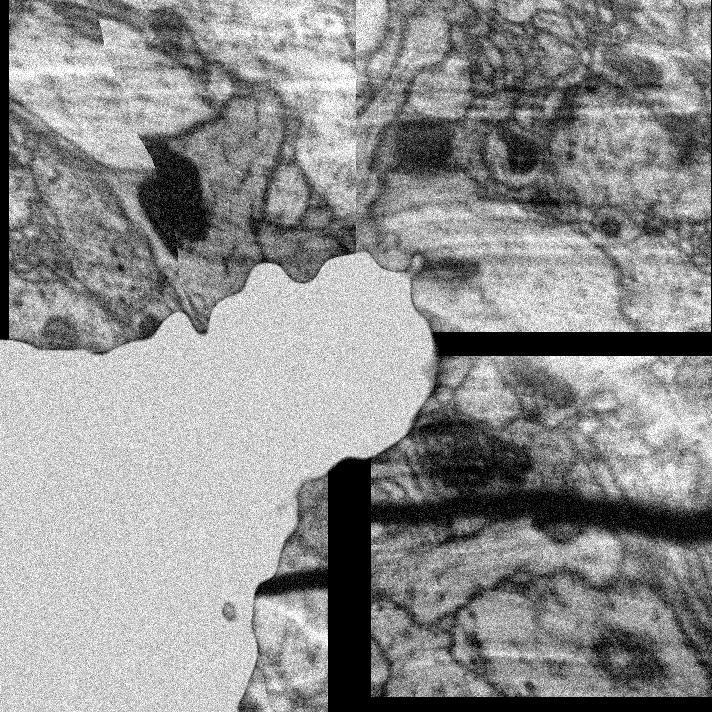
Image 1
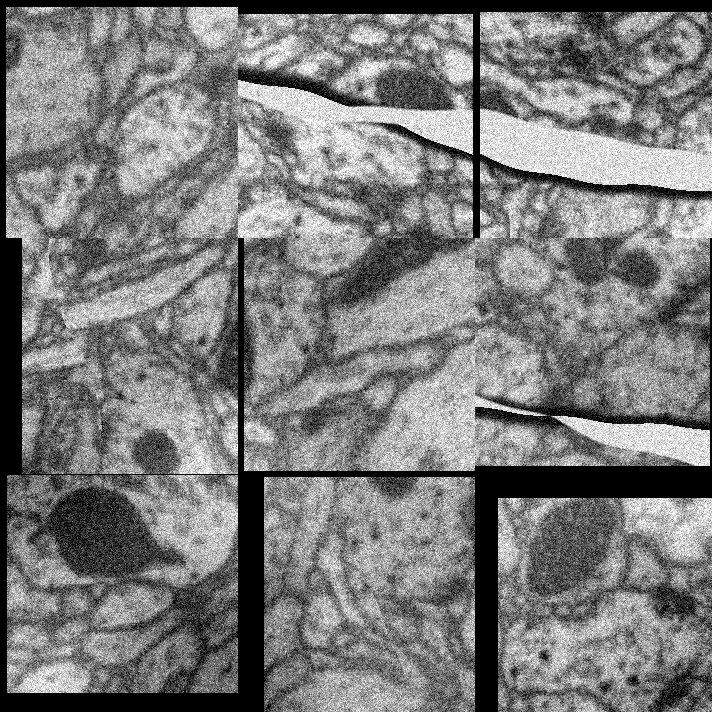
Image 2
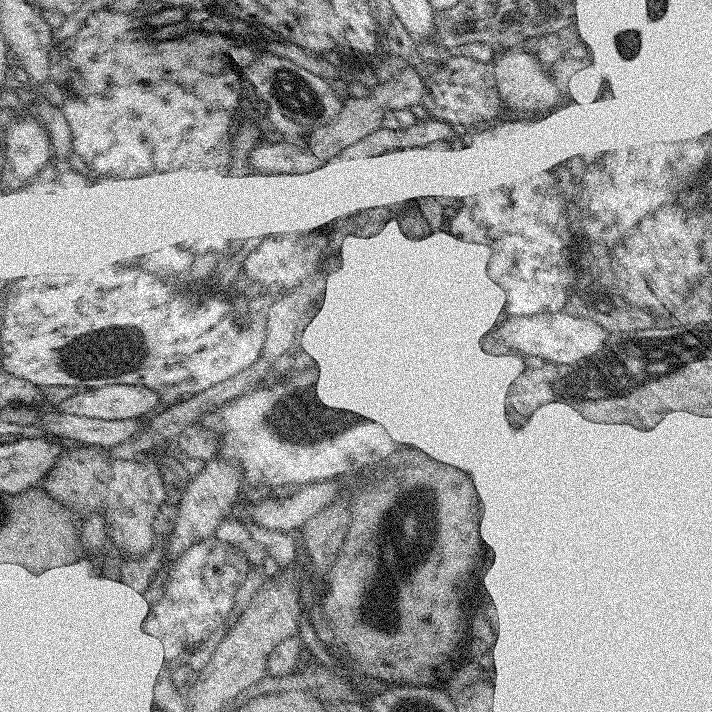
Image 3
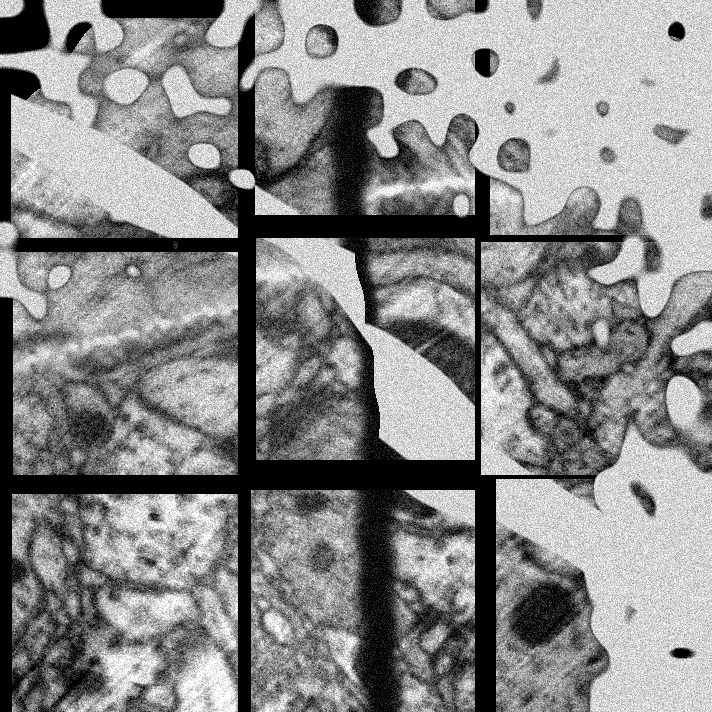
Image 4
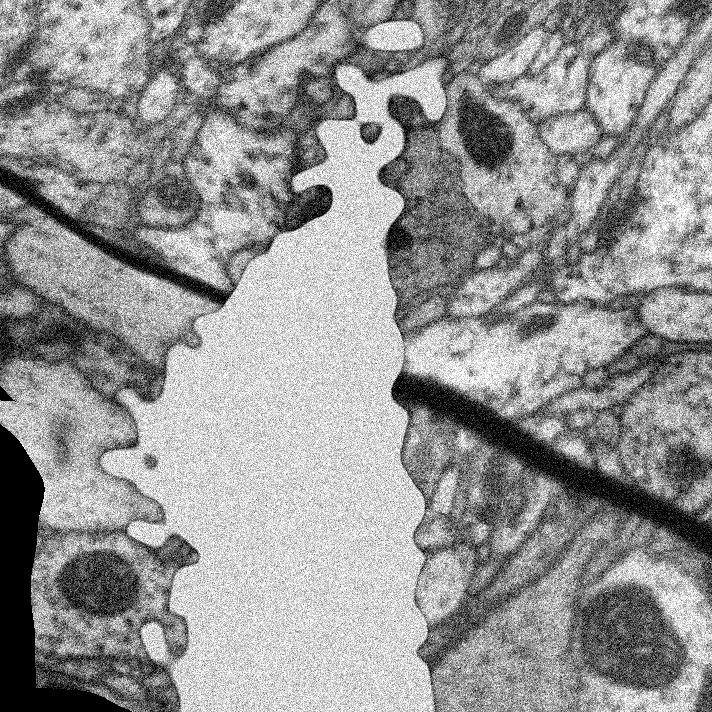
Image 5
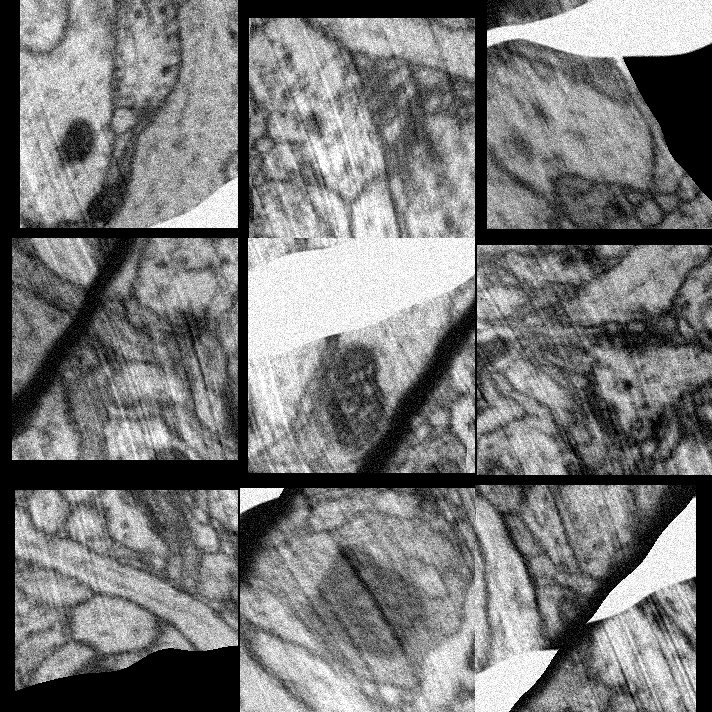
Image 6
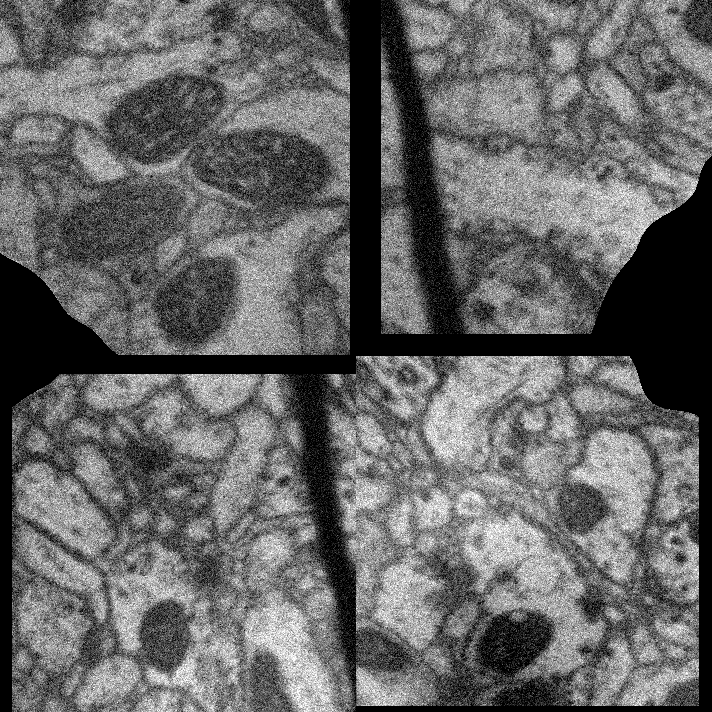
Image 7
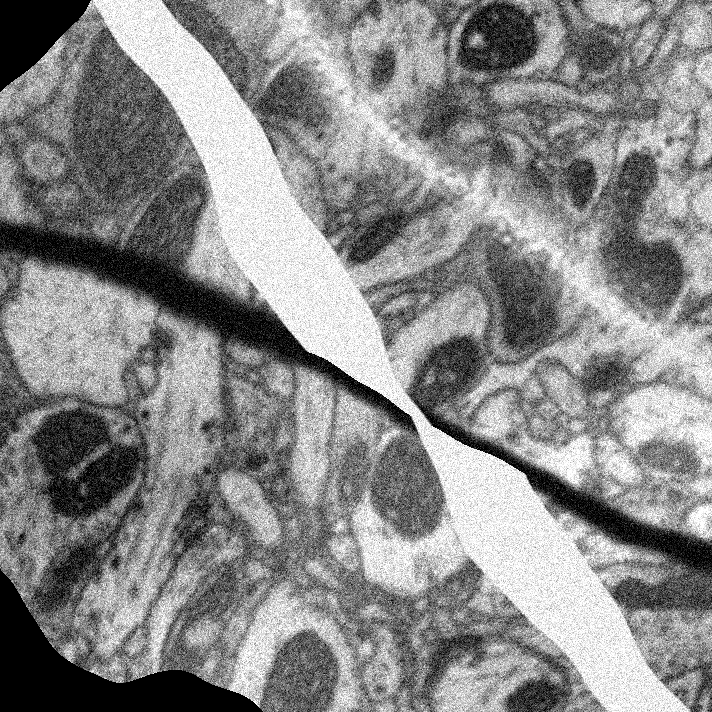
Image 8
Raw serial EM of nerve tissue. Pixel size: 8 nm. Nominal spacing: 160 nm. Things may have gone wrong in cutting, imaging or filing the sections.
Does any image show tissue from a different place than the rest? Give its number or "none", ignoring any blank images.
1

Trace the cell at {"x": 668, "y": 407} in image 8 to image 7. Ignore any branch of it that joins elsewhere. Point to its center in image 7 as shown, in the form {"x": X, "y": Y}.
{"x": 455, "y": 432}

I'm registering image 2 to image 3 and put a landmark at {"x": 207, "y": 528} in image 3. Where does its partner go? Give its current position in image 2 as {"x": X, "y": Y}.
{"x": 204, "y": 58}

